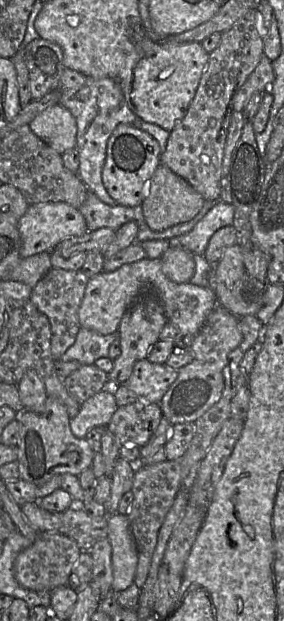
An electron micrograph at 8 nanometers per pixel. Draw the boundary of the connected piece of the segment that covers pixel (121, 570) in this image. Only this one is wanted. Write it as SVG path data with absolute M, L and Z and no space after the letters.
M126 515L107 516L108 539L112 546L112 592L118 593L133 583L138 565L138 551Z

